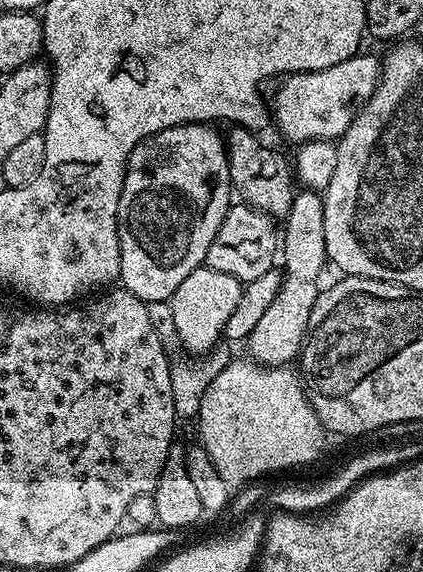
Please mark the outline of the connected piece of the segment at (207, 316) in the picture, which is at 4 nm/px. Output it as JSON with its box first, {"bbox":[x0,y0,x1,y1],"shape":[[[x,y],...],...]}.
{"bbox":[171,265,243,357],"shape":[[[201,265],[178,285],[171,297],[172,316],[177,340],[185,352],[192,357],[200,357],[213,350],[221,342],[226,321],[242,297],[243,286],[239,279],[230,277],[230,273],[218,273],[207,265]]]}

